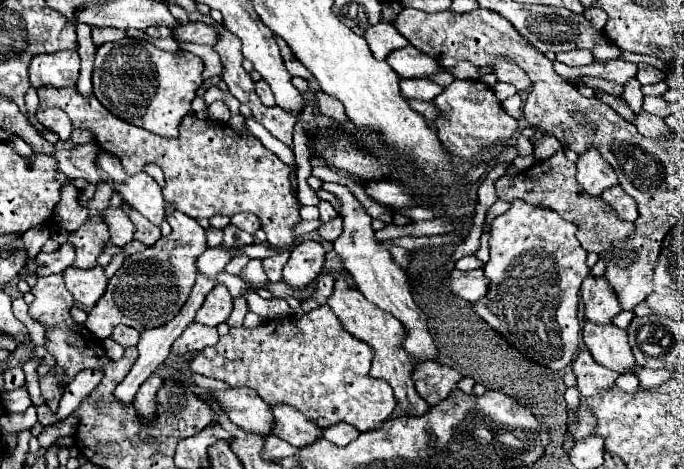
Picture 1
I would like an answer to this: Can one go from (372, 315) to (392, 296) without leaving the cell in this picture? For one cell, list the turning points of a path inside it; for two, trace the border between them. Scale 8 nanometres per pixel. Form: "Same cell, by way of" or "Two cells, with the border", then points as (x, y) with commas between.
Two cells, with the border (358, 289), (364, 294), (366, 300), (373, 302), (380, 310), (389, 312), (394, 318), (399, 318), (402, 321), (406, 333), (404, 340)

